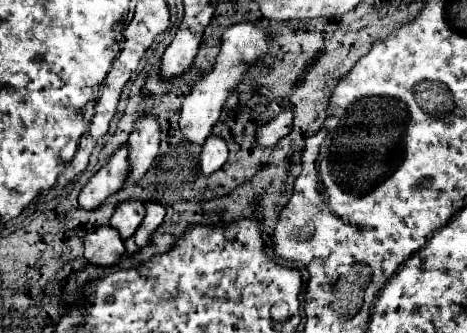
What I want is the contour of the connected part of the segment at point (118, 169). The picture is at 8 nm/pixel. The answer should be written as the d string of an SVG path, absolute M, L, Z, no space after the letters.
M127 146L117 150L109 162L83 186L79 194L79 208L93 212L97 210L109 196L113 196L117 190L121 190L121 182L125 178L127 166Z

